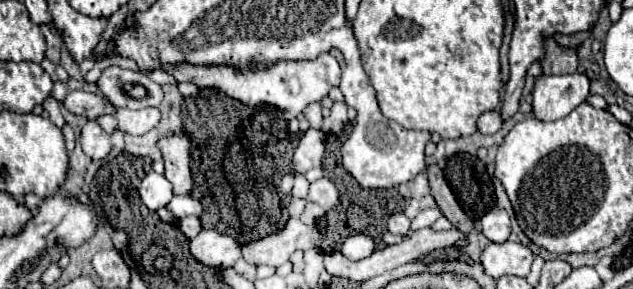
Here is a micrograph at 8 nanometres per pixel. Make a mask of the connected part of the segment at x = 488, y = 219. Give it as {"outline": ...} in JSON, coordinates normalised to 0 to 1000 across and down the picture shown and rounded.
{"outline":[[[776,727],[760,754],[760,803],[776,837],[798,837],[807,810],[807,761],[798,727]]]}

